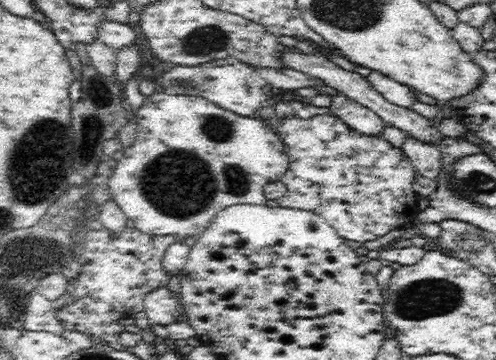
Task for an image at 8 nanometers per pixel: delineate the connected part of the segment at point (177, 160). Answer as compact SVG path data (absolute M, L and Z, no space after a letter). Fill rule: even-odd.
M168 91L155 93L144 99L144 104L136 111L137 139L131 147L124 150L124 157L113 163L111 175L107 179L107 193L109 197L121 208L121 211L131 219L134 227L142 233L159 236L175 236L178 239L197 237L213 221L213 218L230 205L251 204L265 205L264 187L268 183L281 180L282 175L289 169L289 154L287 147L281 141L278 133L271 127L267 127L265 119L253 119L255 116L242 116L223 109L219 104L205 99L203 96L177 95Z

